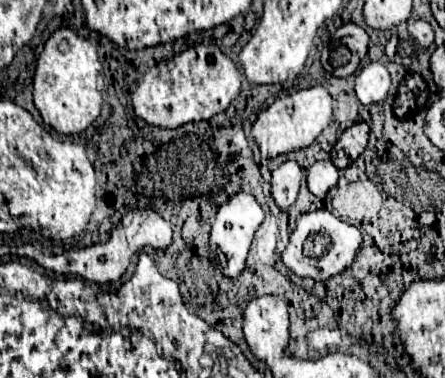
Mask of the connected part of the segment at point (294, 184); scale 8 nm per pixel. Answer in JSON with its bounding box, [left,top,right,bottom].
[271,161,303,209]

